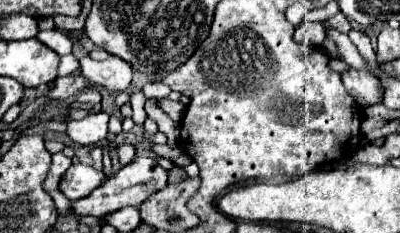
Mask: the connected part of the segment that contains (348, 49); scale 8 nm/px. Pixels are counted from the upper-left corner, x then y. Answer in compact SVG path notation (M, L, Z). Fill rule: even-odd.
M329 27L326 28L326 37L336 42L338 54L340 54L340 58L342 58L344 62L348 62L352 68L364 68L364 70L368 70L368 62L358 54L358 50L356 50L356 46L350 42L348 34L340 34L338 30Z

